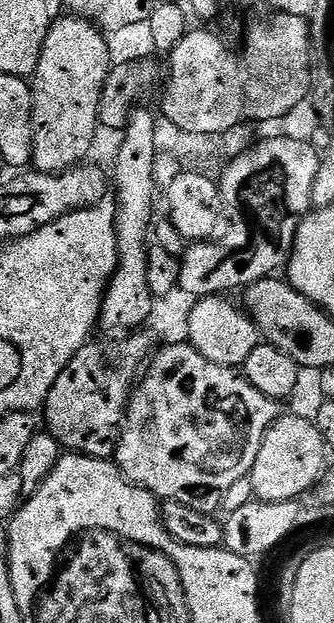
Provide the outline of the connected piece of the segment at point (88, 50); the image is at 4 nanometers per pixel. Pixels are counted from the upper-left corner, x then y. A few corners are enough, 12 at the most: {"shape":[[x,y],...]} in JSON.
{"shape":[[57,17],[32,75],[42,174],[81,165],[112,71],[105,31]]}

